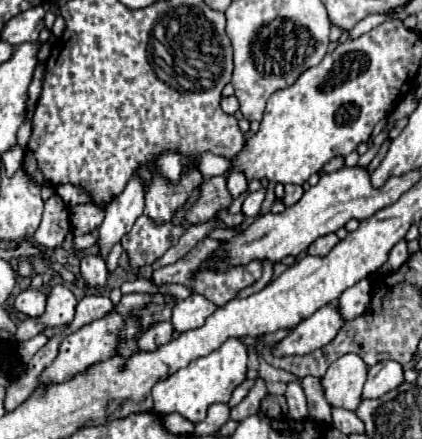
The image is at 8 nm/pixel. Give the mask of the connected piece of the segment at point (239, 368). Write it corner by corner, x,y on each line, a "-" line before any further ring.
228,339
222,347
212,351
206,357
194,359
188,367
178,369
164,381
158,381
152,387
154,413
164,417
170,413
180,413
192,423
200,423
206,417
206,409
212,403
228,403
232,391
246,379
246,345
240,339

